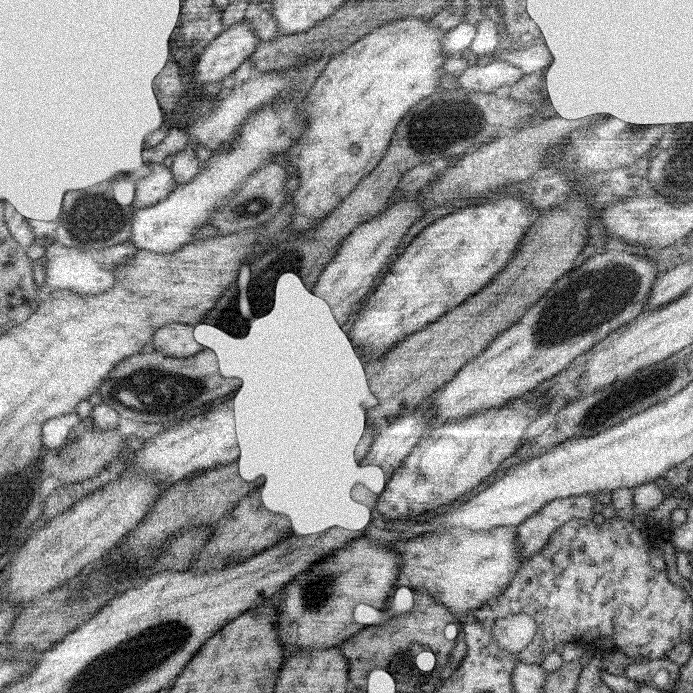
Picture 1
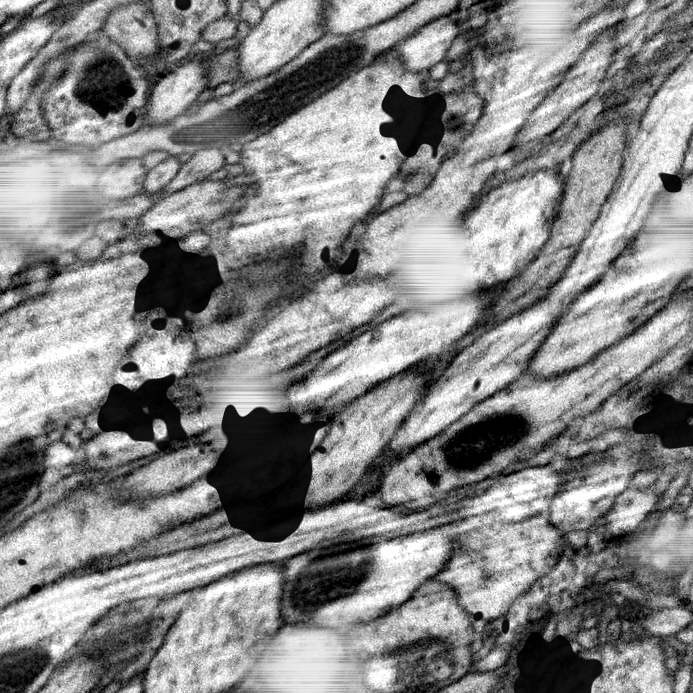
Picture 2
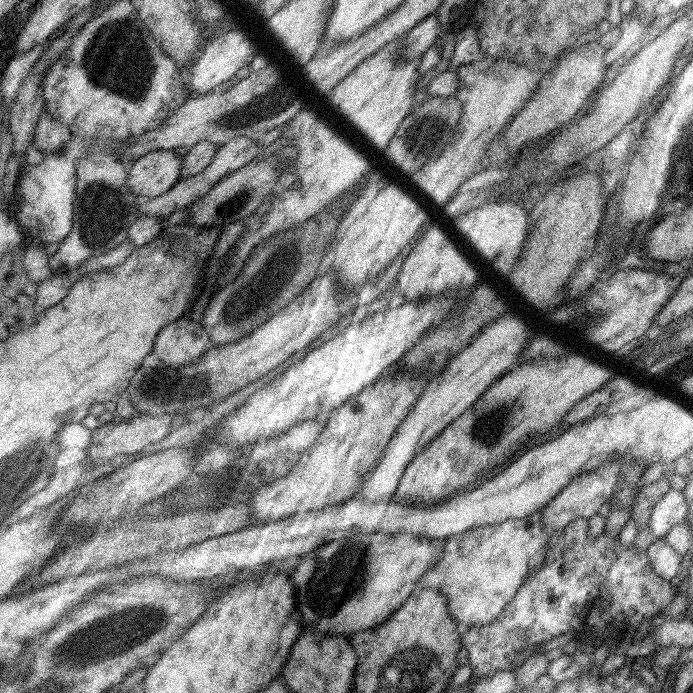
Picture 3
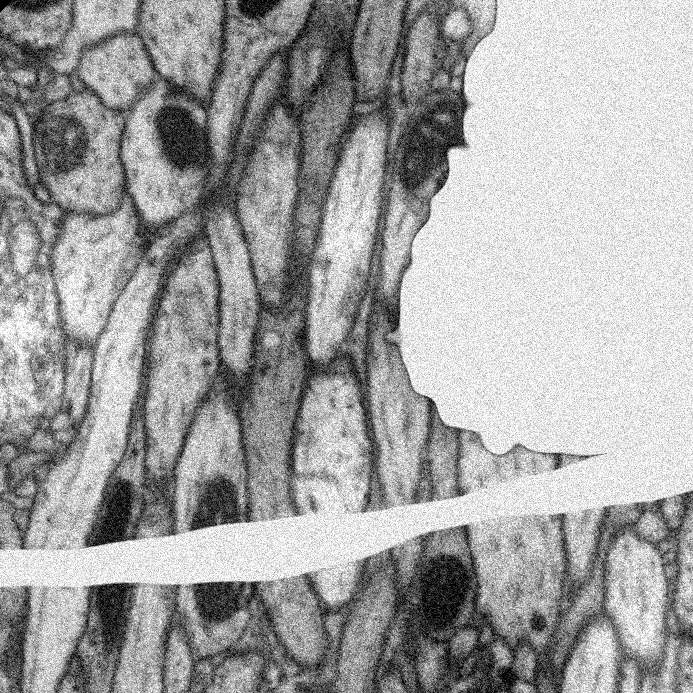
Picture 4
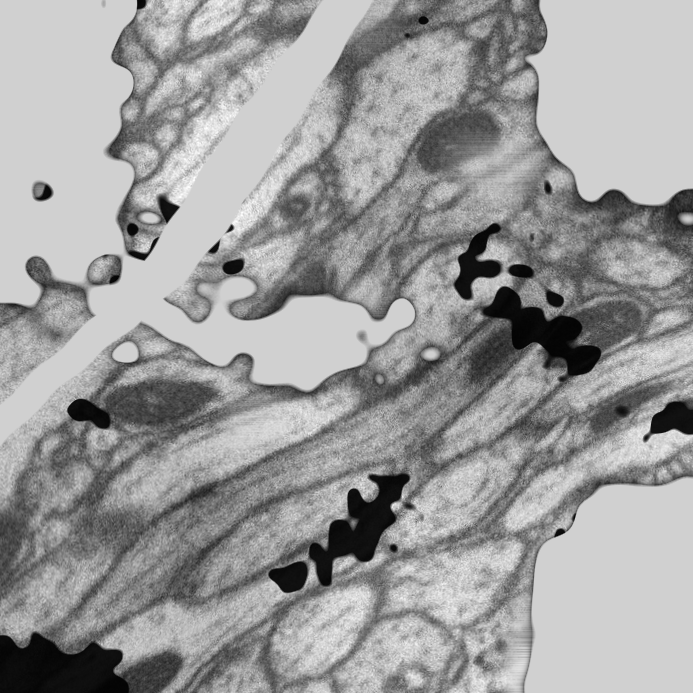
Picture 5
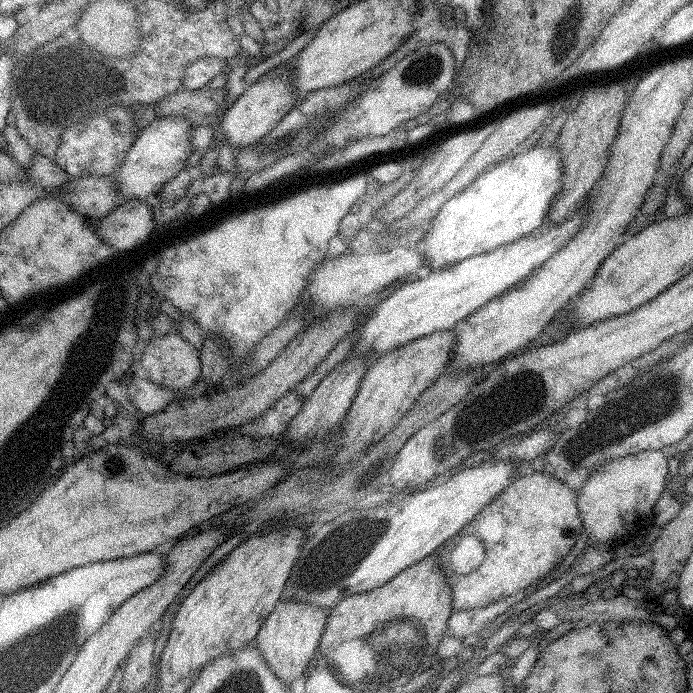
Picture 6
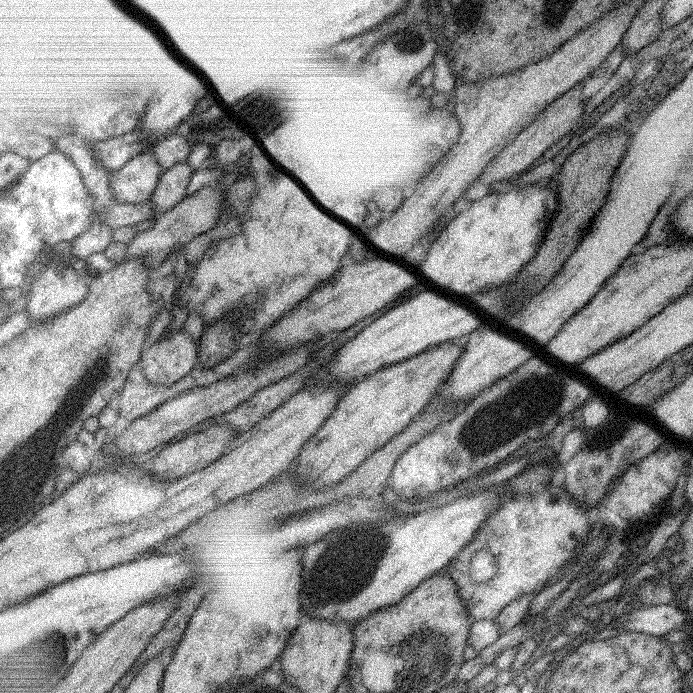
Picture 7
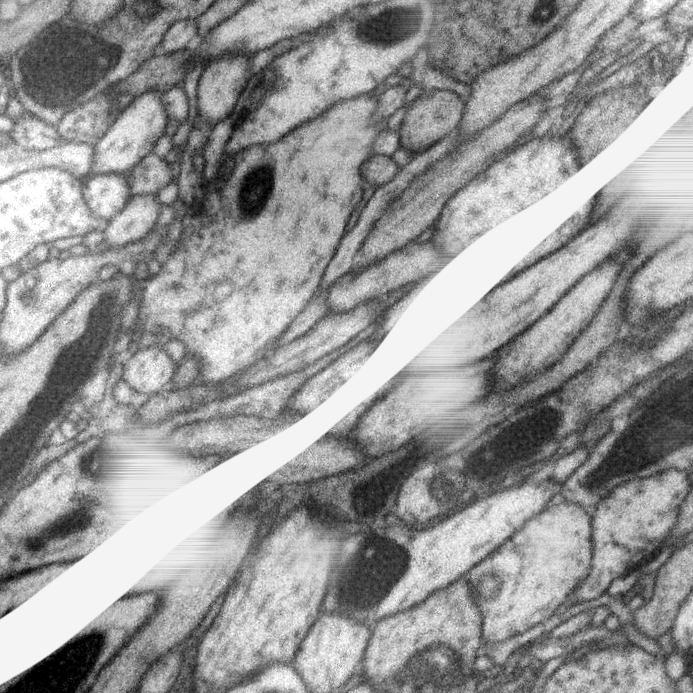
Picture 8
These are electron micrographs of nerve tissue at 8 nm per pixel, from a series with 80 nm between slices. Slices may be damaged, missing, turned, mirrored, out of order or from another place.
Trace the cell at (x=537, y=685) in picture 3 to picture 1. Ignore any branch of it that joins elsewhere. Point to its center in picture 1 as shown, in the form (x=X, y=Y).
(x=559, y=689)

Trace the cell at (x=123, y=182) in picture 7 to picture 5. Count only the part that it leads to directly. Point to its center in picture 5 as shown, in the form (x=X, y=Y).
(x=136, y=159)

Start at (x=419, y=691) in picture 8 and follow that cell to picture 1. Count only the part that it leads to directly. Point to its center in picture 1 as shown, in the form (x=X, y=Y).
(x=420, y=627)

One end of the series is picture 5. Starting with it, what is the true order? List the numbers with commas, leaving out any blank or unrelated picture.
5, 1, 4, 3, 2, 7, 6, 8

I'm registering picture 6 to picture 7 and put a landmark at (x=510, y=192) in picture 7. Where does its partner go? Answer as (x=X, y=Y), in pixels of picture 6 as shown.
(x=507, y=170)

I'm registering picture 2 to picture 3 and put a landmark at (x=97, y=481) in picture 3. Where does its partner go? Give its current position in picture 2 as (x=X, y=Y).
(x=84, y=498)

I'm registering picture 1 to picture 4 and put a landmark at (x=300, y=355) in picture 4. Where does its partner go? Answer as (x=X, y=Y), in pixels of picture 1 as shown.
(x=399, y=352)

